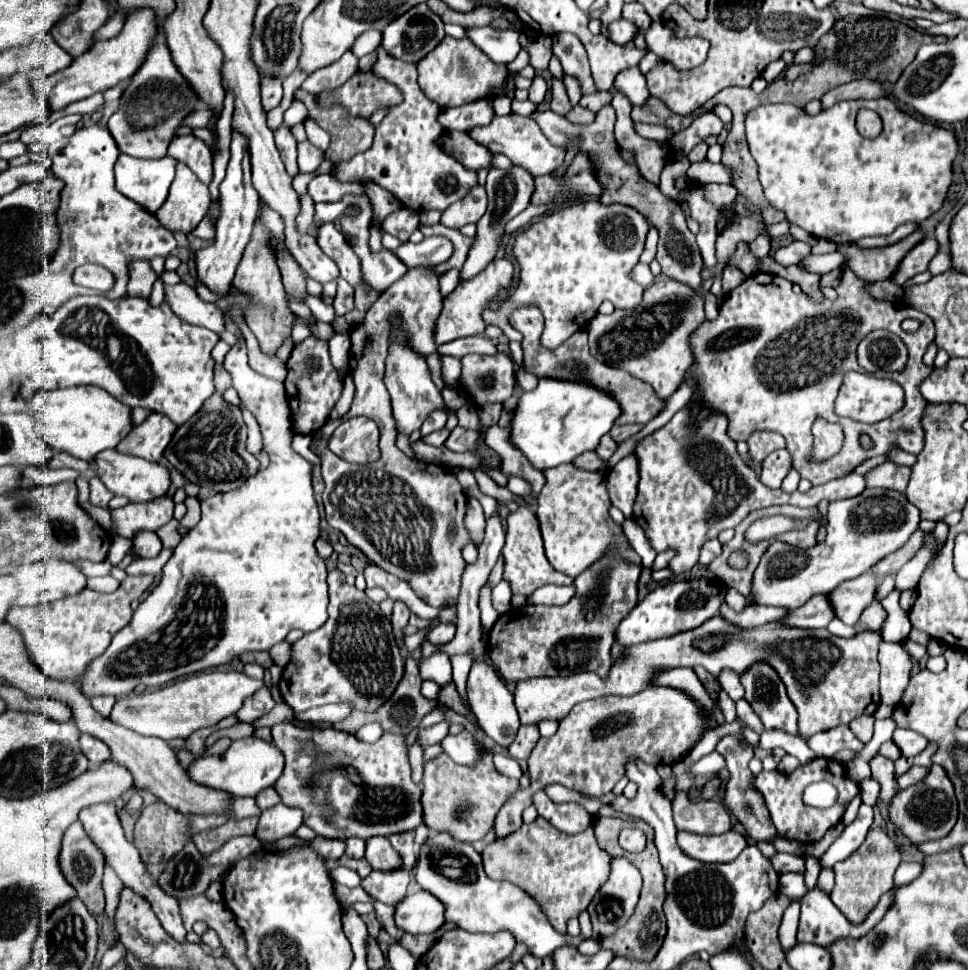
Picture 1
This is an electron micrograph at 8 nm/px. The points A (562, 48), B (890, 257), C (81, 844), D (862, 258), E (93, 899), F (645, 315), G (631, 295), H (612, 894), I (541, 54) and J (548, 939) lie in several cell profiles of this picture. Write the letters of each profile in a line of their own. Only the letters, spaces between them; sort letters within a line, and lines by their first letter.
A
B D
C E
F
G
H
I
J

